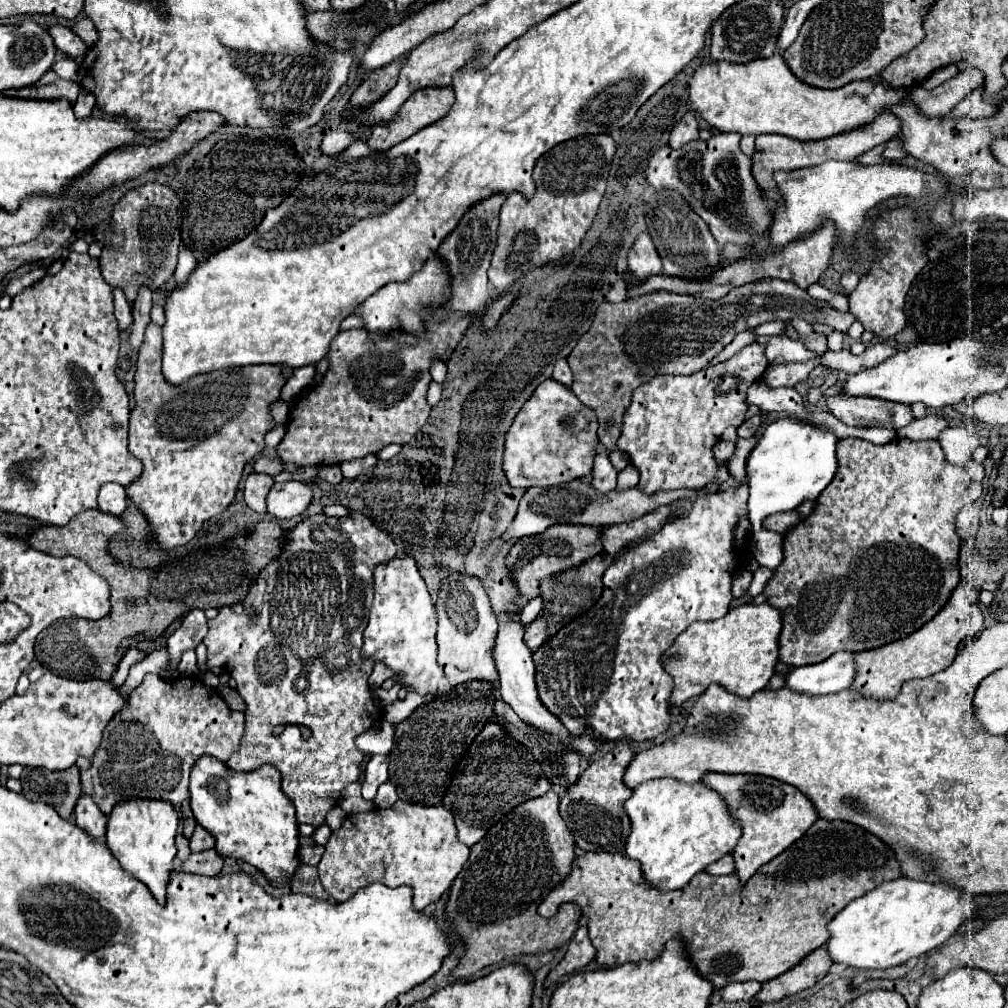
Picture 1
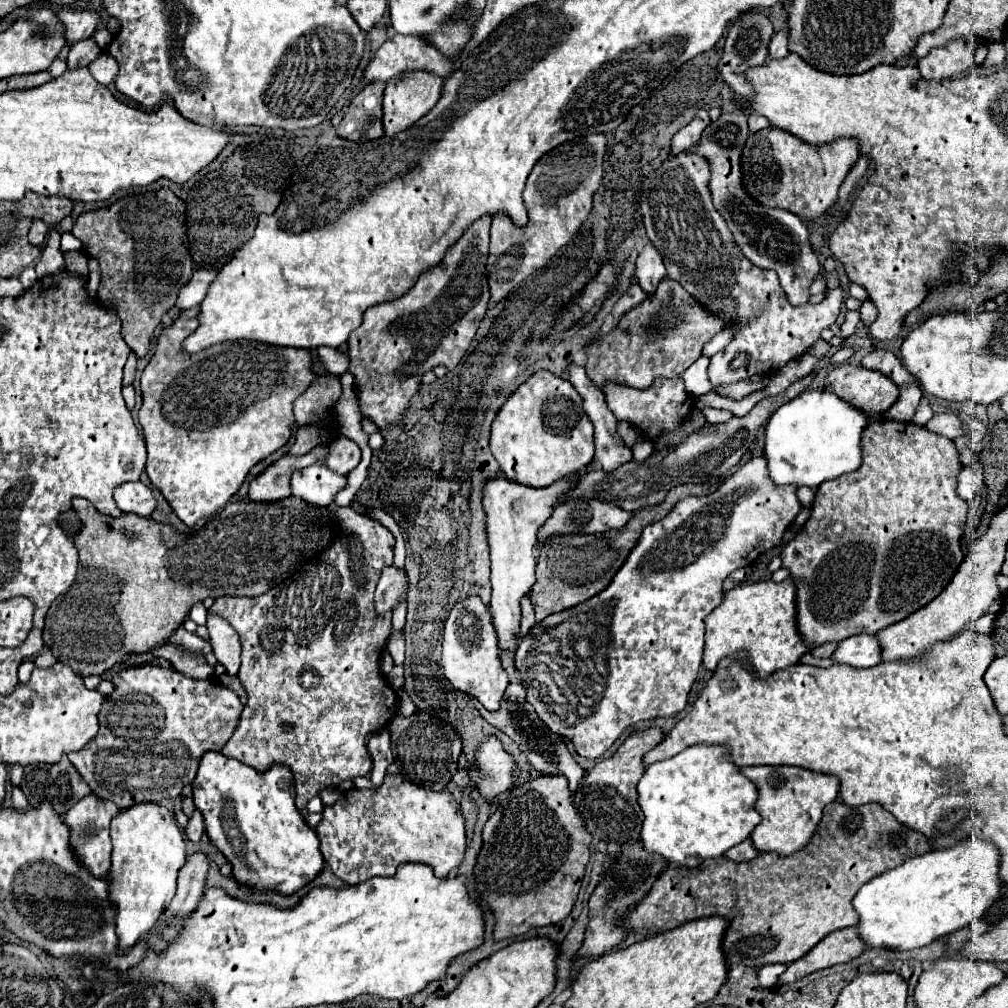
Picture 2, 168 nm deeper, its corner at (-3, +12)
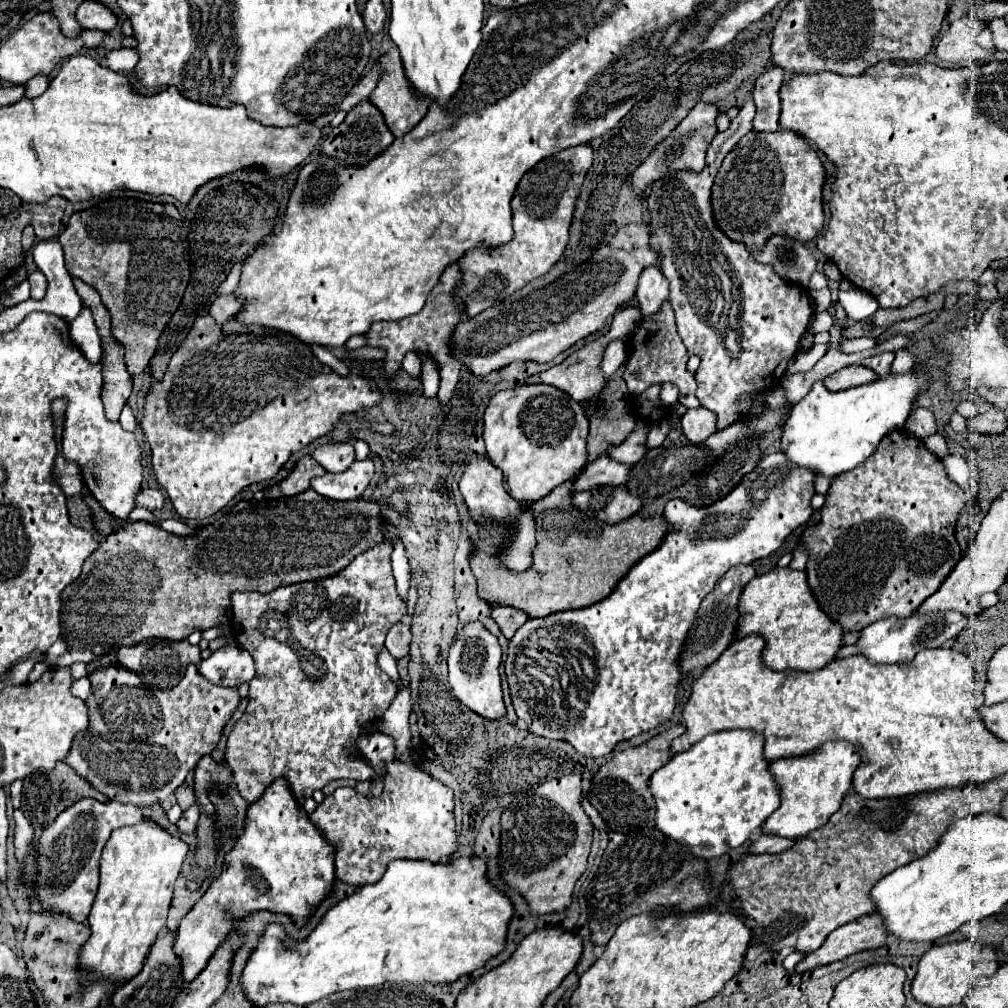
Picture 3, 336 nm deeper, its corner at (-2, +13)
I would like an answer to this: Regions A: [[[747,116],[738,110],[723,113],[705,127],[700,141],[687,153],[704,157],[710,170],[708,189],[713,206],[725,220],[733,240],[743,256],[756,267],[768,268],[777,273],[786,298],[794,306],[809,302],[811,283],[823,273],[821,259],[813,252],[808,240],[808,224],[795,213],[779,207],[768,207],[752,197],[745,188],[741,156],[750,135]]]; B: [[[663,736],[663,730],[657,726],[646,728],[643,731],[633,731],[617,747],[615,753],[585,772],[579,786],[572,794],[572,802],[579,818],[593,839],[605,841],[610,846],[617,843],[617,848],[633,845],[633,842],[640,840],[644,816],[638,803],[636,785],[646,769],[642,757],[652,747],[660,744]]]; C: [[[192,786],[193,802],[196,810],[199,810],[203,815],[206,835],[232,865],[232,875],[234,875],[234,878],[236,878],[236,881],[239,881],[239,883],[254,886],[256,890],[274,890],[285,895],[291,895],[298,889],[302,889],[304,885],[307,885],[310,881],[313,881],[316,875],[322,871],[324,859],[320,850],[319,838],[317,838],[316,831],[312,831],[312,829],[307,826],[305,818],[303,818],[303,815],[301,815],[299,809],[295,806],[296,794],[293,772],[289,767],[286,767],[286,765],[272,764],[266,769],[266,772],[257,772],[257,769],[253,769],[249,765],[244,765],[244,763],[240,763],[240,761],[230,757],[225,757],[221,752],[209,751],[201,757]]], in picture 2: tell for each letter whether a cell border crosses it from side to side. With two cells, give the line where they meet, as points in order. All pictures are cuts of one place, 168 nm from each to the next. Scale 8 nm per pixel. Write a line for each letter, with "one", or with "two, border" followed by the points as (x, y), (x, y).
A: one
B: one
C: one

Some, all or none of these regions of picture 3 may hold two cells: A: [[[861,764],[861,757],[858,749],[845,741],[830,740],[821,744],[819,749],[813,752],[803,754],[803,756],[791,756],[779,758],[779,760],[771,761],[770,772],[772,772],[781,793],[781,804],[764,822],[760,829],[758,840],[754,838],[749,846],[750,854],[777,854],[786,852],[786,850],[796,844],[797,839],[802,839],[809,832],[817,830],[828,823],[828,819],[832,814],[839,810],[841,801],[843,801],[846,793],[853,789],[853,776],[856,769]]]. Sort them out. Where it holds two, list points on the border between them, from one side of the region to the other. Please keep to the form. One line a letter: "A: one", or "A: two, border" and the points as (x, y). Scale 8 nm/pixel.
A: two, border (760, 833), (778, 835), (796, 839)

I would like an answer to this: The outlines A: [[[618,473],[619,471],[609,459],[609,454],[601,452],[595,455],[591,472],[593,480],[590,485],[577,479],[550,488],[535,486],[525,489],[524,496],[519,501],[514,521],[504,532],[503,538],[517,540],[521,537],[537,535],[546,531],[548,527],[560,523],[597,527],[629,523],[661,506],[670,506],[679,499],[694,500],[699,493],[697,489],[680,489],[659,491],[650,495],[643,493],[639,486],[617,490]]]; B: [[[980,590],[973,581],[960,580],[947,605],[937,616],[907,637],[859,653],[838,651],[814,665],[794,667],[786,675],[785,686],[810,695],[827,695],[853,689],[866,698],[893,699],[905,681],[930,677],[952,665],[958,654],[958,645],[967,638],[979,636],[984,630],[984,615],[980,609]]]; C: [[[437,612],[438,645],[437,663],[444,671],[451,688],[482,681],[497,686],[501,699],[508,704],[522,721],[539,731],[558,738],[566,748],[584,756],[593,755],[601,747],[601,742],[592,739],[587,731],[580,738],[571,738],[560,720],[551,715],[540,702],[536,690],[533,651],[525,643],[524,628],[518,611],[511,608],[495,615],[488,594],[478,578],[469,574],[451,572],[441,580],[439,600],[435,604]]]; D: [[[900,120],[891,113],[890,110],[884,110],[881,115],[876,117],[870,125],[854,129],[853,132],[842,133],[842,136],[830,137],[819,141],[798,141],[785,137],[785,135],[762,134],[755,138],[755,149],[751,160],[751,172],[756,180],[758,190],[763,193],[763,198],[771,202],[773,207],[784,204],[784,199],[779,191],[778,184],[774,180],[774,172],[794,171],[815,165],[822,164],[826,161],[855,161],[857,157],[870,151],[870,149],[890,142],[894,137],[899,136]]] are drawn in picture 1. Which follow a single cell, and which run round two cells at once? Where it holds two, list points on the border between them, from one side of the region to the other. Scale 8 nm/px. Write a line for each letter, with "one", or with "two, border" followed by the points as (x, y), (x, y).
A: two, border (590, 484), (600, 492), (608, 492), (616, 488)
B: two, border (855, 654), (853, 659), (856, 674), (851, 687)
C: two, border (497, 616), (497, 628), (494, 633), (490, 655), (498, 676), (498, 686)
D: one

